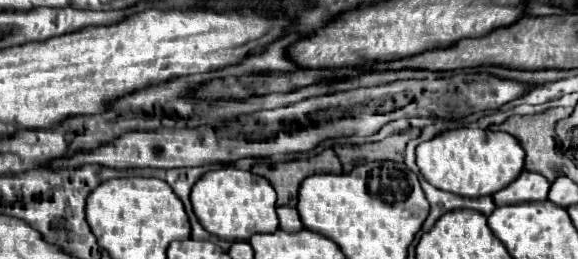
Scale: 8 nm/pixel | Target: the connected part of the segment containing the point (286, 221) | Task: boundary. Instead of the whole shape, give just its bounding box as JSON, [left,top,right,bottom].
[277,207,303,231]

